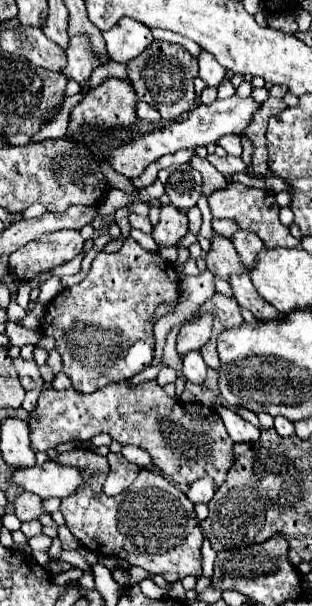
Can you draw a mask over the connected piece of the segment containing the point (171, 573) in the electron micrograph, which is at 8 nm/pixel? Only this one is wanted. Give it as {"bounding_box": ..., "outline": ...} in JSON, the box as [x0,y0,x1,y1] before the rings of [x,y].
{"bounding_box":[55,448,205,582],"outline":[[[75,448],[59,454],[55,462],[81,470],[83,488],[73,496],[61,498],[59,510],[65,516],[67,528],[87,550],[93,550],[97,556],[127,560],[151,576],[161,574],[167,582],[185,576],[201,576],[201,544],[205,536],[193,512],[193,504],[167,478],[155,470],[141,470],[129,490],[123,490],[119,496],[107,496],[103,492],[103,482],[109,472],[105,456],[89,448]]]}

